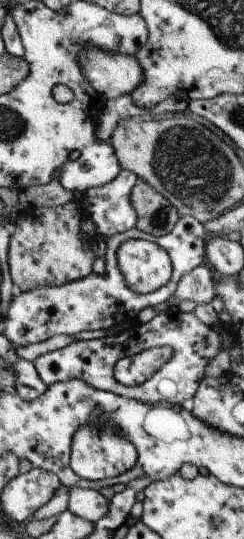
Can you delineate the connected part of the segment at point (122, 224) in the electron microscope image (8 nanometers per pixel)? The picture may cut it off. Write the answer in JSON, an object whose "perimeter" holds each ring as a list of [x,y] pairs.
{"perimeter":[[[121,170],[116,179],[103,187],[90,188],[83,194],[80,210],[93,220],[97,237],[108,239],[136,228],[138,215],[130,200],[139,178],[136,173]]]}

